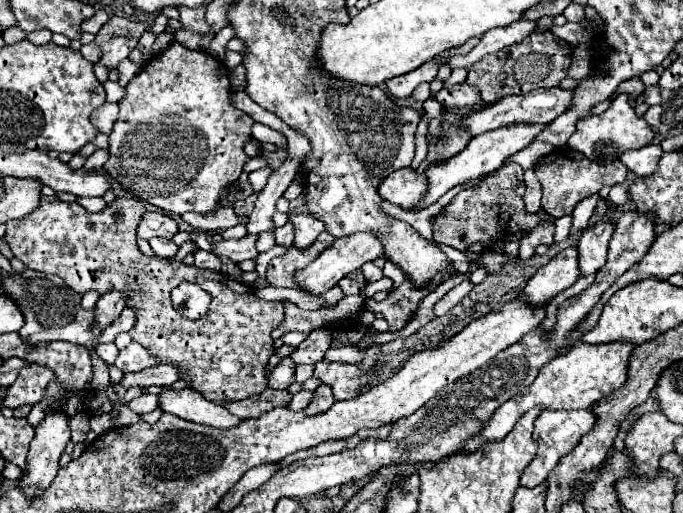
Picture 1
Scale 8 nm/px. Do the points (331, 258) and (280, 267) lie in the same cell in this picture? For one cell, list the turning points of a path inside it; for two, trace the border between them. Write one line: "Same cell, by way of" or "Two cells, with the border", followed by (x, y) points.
Two cells, with the border (298, 287), (294, 275), (311, 262), (314, 262), (315, 258), (323, 250), (332, 246), (336, 239)

